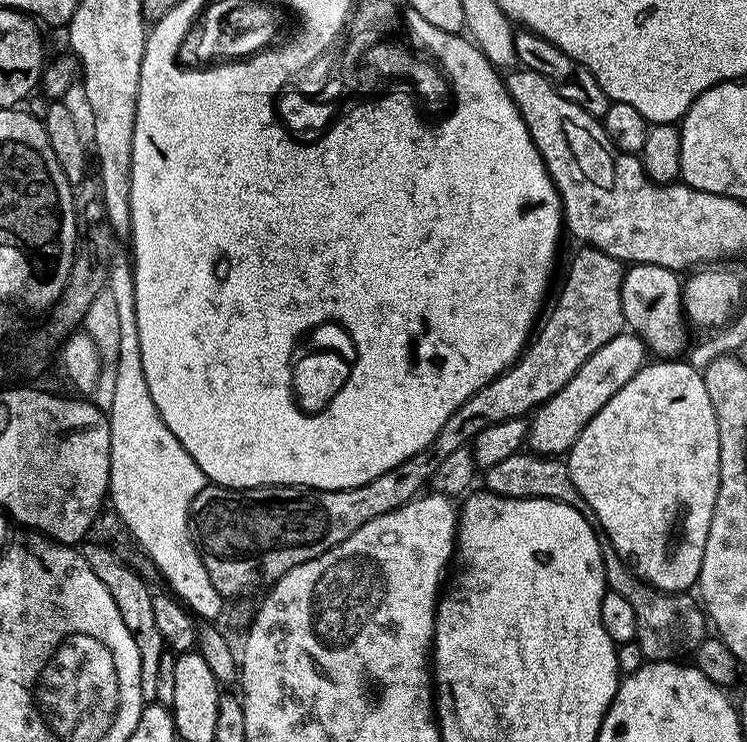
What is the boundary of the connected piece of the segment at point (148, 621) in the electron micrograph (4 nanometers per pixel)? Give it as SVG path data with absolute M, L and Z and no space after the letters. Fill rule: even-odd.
M87 544L82 548L86 562L90 562L90 570L98 574L102 586L110 590L110 598L114 598L114 606L118 606L118 614L122 614L122 622L126 622L126 630L130 630L138 646L138 658L142 666L142 698L145 702L155 701L158 666L166 655L166 645L162 634L158 634L158 622L154 618L153 589L148 589L147 582L130 565L120 561L120 556L114 549L107 548L104 544Z

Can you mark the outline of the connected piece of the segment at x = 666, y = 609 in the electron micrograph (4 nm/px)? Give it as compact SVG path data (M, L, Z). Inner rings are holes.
M521 450L510 454L510 458L505 458L503 462L498 462L498 466L487 468L483 476L483 487L496 496L561 500L566 506L574 506L574 510L578 510L578 514L582 514L582 518L590 522L604 555L604 579L607 587L613 592L622 594L622 598L630 602L634 615L638 617L635 642L638 646L642 646L645 661L676 662L681 658L691 657L696 647L709 635L709 621L706 619L701 601L695 595L683 592L660 592L645 584L635 572L629 569L624 562L624 557L618 554L618 550L614 550L614 542L610 542L610 534L602 530L602 522L598 522L598 514L594 514L590 502L586 502L586 498L578 494L568 473L568 465L563 459L554 456L538 456L531 450Z

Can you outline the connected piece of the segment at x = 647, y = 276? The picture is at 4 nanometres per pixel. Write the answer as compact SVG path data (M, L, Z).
M633 264L624 273L620 291L624 323L644 341L645 349L651 355L653 352L656 358L683 357L690 344L684 333L686 317L682 280L676 276L679 275L673 269L653 264Z

